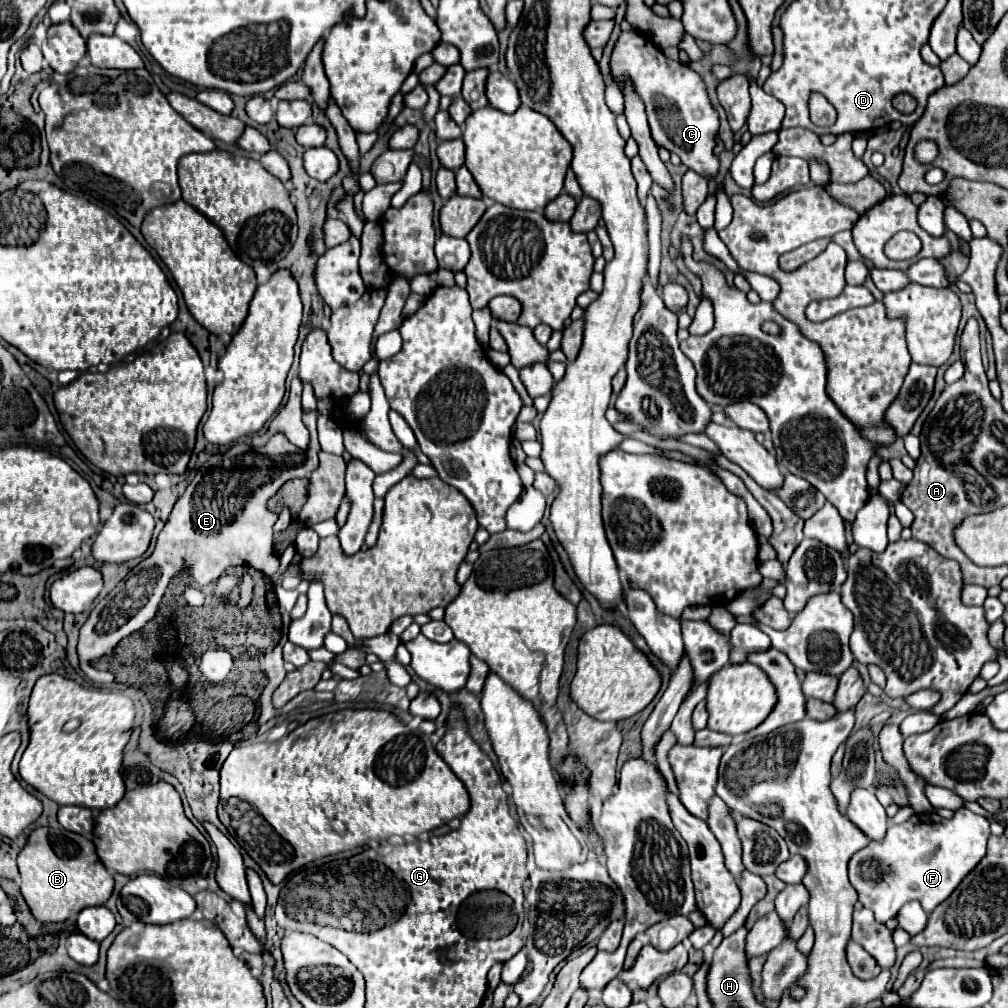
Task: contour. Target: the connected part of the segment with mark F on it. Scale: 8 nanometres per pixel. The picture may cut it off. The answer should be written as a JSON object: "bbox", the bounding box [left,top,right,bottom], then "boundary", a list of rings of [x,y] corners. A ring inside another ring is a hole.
{"bbox":[849,809,989,923],"boundary":[[[957,809],[951,819],[941,819],[935,813],[915,813],[903,825],[891,825],[883,843],[871,841],[865,849],[855,853],[849,861],[849,881],[859,893],[859,901],[875,913],[875,919],[887,923],[891,917],[899,913],[899,909],[909,901],[919,901],[925,913],[929,915],[939,903],[943,903],[955,887],[965,879],[971,869],[977,867],[981,857],[987,853],[987,839],[989,839],[989,823],[985,817],[971,813],[969,809]]]}

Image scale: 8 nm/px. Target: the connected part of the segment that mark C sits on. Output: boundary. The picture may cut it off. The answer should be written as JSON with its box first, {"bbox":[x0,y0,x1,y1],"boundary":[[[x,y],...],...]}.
{"bbox":[609,29,719,179],"boundary":[[[631,29],[621,31],[617,43],[613,45],[609,71],[615,83],[617,77],[629,77],[633,91],[645,105],[653,141],[659,147],[665,147],[669,153],[679,155],[683,165],[705,179],[719,175],[719,157],[713,155],[715,137],[719,133],[719,113],[709,101],[703,79],[691,67],[681,65],[679,61],[671,61],[663,55],[661,49],[657,49],[657,45],[653,45],[653,41],[649,41],[649,35]]]}

